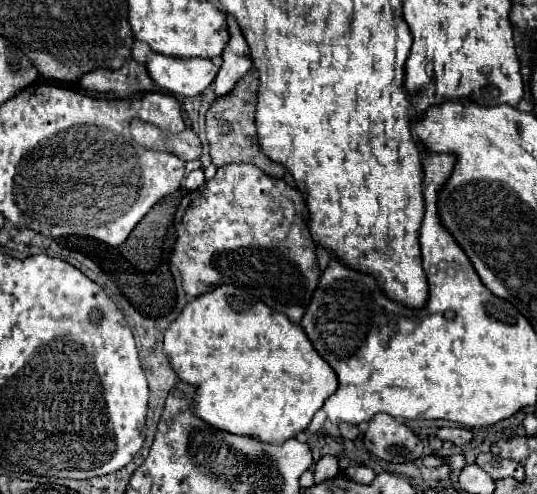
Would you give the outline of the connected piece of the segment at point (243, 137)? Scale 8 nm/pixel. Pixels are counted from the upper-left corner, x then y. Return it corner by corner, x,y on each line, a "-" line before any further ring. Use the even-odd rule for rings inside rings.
251,70
247,76
243,76
229,94
219,96
219,98
213,100
213,104
209,106
209,110
205,114
207,142
209,142
209,148
211,148
211,162
217,168
227,166
227,164
247,162
247,164
263,168
263,172
267,172
269,176
281,178
285,168
281,164
275,164
267,156
263,156
263,152
257,146
255,102
257,102
257,74
255,74
255,70

